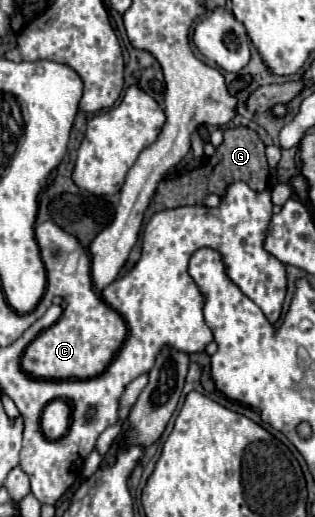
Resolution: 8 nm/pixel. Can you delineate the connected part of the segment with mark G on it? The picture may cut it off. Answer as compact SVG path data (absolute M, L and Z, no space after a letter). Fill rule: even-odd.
M229 128L225 130L225 140L217 148L215 156L209 158L209 164L191 170L175 180L163 180L157 186L157 192L145 210L145 220L149 220L155 212L161 208L177 208L177 206L187 206L187 204L203 204L205 196L209 194L225 194L225 188L229 182L243 180L245 184L253 186L255 190L265 190L267 188L267 162L265 162L265 144L261 142L259 134L249 128Z

